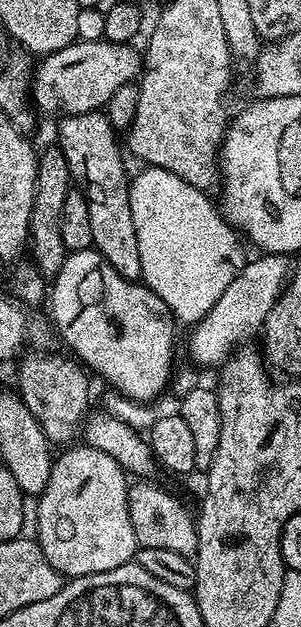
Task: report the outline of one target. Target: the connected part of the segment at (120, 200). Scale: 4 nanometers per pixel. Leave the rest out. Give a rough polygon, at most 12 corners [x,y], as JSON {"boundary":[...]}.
{"boundary":[[64,116],[57,144],[87,198],[94,251],[140,281],[116,129]]}

